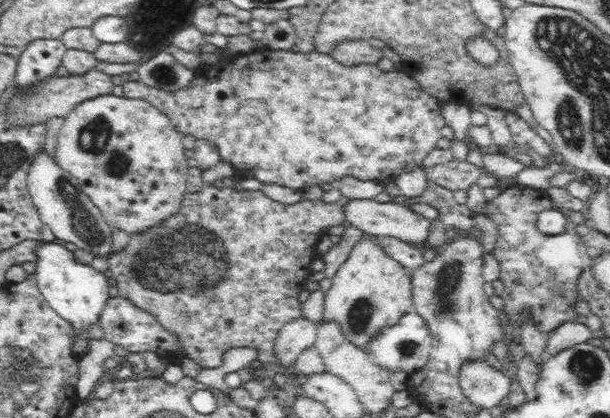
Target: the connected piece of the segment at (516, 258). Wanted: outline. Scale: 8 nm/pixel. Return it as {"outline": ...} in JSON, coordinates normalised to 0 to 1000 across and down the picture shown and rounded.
{"outline":[[[839,440],[793,490],[792,512],[813,538],[816,557],[805,603],[818,624],[820,670],[826,682],[821,706],[826,720],[825,761],[846,787],[854,782],[851,744],[857,739],[870,742],[880,780],[897,797],[920,770],[949,763],[939,737],[948,720],[944,672],[956,644],[962,644],[964,600],[936,529],[930,531],[926,557],[916,562],[890,562],[882,550],[880,517],[903,498],[907,486],[893,455],[849,440]]]}

